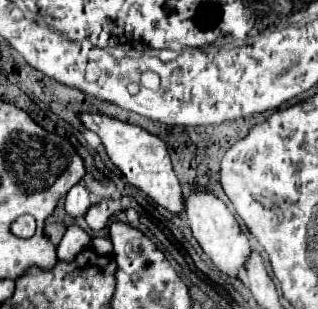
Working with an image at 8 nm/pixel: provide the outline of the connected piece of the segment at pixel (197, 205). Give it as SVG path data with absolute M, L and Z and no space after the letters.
M190 190L186 194L186 218L190 220L190 230L194 238L198 240L204 254L212 260L214 268L220 270L226 278L238 280L240 270L246 268L246 262L250 256L250 242L246 234L240 230L232 212L226 208L226 204L208 192Z

